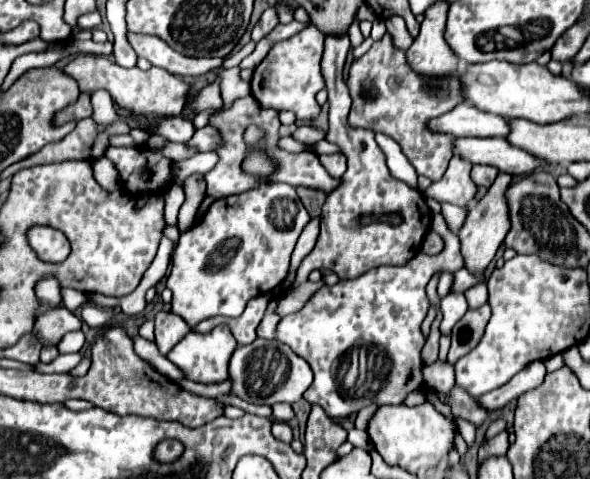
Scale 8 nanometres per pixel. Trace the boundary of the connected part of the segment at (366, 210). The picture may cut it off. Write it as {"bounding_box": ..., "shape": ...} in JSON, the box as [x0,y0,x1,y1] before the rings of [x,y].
{"bounding_box":[294,35,432,283],"shape":[[[344,35],[344,39],[326,39],[326,49],[324,49],[324,57],[322,57],[322,77],[326,81],[328,105],[330,105],[330,127],[326,133],[326,141],[340,147],[340,151],[348,159],[348,169],[340,177],[340,185],[332,193],[328,193],[328,197],[322,205],[322,215],[320,215],[322,225],[320,225],[318,241],[316,241],[314,249],[302,259],[294,283],[306,281],[308,273],[314,269],[330,269],[340,279],[354,279],[354,277],[366,273],[370,267],[404,265],[420,251],[422,237],[428,233],[428,229],[432,225],[432,213],[430,213],[430,207],[428,207],[424,195],[418,189],[410,187],[408,183],[398,181],[390,175],[390,171],[386,167],[386,159],[384,159],[378,143],[374,141],[374,131],[362,129],[362,127],[352,127],[348,123],[350,93],[346,91],[346,85],[342,79],[342,69],[344,69],[348,51],[350,51],[348,35]]]}

